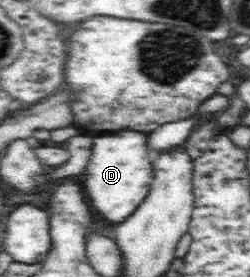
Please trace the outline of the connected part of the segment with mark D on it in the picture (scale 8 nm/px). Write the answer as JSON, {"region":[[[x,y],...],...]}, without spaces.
{"region":[[[119,133],[115,137],[97,137],[93,143],[93,155],[85,168],[82,191],[89,205],[109,225],[119,225],[143,203],[151,189],[154,178],[152,160],[154,156],[145,145],[141,133]]]}

